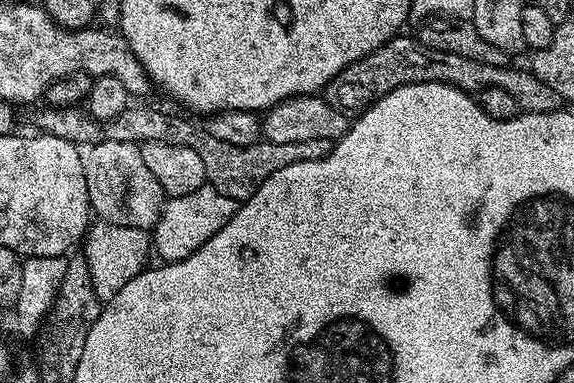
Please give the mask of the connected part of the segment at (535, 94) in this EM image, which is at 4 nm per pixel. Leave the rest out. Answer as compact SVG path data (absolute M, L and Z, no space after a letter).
M403 36L392 37L384 45L377 47L377 51L341 70L327 84L325 100L343 113L355 115L368 109L374 101L380 101L385 95L389 95L389 91L397 87L439 81L472 95L478 94L480 89L501 87L501 91L509 91L509 95L517 99L520 110L528 113L538 113L541 107L547 111L556 108L557 94L526 68L502 69L499 65L487 65L486 60L474 61L452 53L435 53L432 49L426 49L414 36Z

